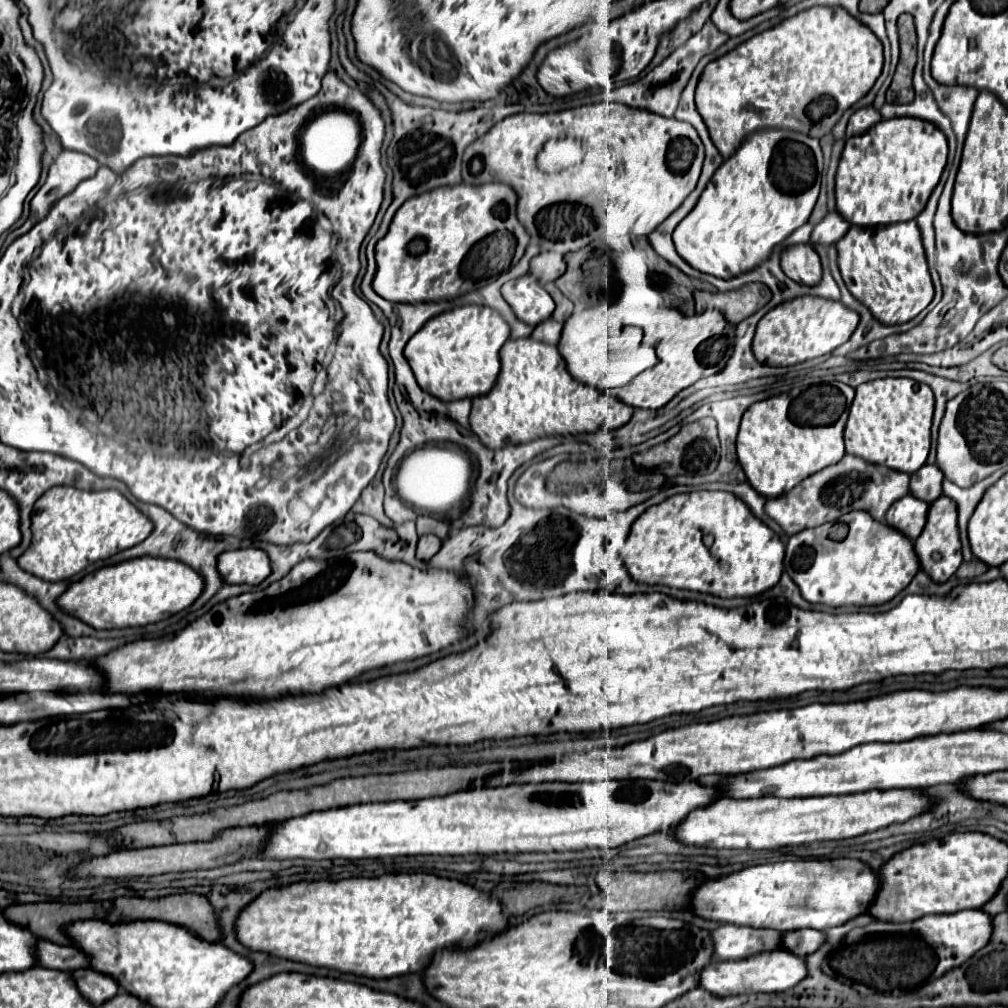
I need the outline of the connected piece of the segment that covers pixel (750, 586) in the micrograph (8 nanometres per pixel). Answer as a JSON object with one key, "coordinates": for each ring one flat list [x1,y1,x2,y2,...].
{"coordinates":[[685,492,645,510,621,550,635,582,709,592,721,598,755,596,773,588,783,572,785,544,731,492]]}

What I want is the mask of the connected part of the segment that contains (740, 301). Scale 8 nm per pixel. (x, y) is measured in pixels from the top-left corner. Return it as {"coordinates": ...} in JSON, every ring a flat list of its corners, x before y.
{"coordinates":[[745,284,733,292,717,292,711,298,713,306,719,308,731,324,739,324,771,300,771,290,765,284]]}

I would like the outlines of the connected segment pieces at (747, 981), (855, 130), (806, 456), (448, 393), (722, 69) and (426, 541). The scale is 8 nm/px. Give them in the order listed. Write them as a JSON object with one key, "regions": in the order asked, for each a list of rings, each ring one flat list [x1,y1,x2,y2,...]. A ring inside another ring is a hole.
{"regions":[[[779,948,773,952,759,952,755,956,737,962,713,962,699,974,699,986,715,996,733,996,751,992,785,992,795,988,805,978,807,978,805,958,793,956,793,952,785,952]],[[865,106,865,108,857,110,857,112,849,118,849,124,847,124,847,138,867,132,867,130,869,130,873,124,877,124,879,120,881,120,881,114,879,114,873,106]],[[779,394,749,406,741,420,737,436,739,464,745,470,749,484,765,498,777,498,789,492,807,476,837,464,845,456,845,418,839,418,829,426,797,426,789,420,789,404,791,398]],[[467,304,431,318,405,346,405,358,419,382,431,396,451,402,487,394,501,370,499,350,509,338,509,324,489,308]],[[813,6,793,18,783,20,775,28,755,34,735,50,709,62,699,78,695,104,709,128,713,144,725,158,729,158,741,146,743,138,759,128,787,128,805,132,813,138,825,136,843,116,843,112,871,90,881,74,881,68,883,44,877,40,877,36,873,36,873,32,869,32,869,28,865,28,865,24,849,16,849,12,843,8]],[[425,534,419,538,419,544,417,544,417,558,421,560,429,560,433,558,441,548,441,540,435,536,435,534]]]}

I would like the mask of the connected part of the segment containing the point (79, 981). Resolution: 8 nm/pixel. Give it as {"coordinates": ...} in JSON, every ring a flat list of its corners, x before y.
{"coordinates":[[89,968,89,970,75,970,71,974,73,974,75,984,81,990,81,994,97,1006,105,1004,105,1000,109,1000,121,992,121,986,117,984,117,980,103,972]]}

